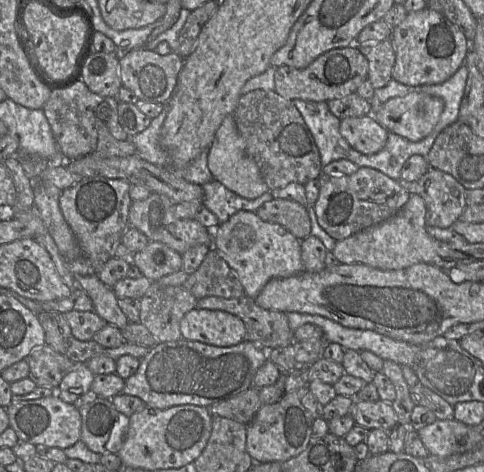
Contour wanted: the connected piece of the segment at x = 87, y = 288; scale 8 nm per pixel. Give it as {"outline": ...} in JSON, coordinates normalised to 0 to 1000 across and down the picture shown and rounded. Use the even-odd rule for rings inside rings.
{"outline":[[[202,583],[153,587],[157,604],[188,631],[194,659],[223,686],[252,699],[269,684],[260,667],[246,653],[244,631],[236,623],[233,612],[217,604]]]}

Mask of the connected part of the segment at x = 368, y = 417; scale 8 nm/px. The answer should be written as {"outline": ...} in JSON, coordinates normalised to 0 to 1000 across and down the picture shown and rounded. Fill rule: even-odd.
{"outline":[[[736,847],[721,879],[729,883],[738,900],[760,909],[791,909],[806,915],[824,898],[810,854],[789,847],[779,852]]]}

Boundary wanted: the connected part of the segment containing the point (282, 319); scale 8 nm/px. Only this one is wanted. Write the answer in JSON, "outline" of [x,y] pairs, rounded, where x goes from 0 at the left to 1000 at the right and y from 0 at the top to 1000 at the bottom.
{"outline":[[[508,625],[477,633],[424,629],[409,636],[405,653],[465,659],[490,669],[506,689],[506,720],[545,742],[601,735],[610,725],[591,663],[548,657]]]}

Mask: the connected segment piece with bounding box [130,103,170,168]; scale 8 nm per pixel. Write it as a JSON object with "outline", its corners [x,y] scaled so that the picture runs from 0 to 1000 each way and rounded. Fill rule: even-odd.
{"outline":[[[347,218],[335,222],[335,237],[312,252],[310,265],[269,294],[285,333],[308,345],[351,356],[351,333],[333,307],[333,275],[347,237]]]}

